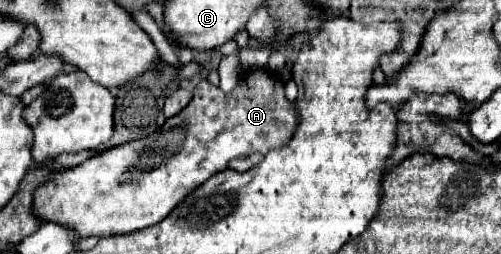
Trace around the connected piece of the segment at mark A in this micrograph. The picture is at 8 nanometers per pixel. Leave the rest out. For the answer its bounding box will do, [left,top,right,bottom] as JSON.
[32,70,298,238]

